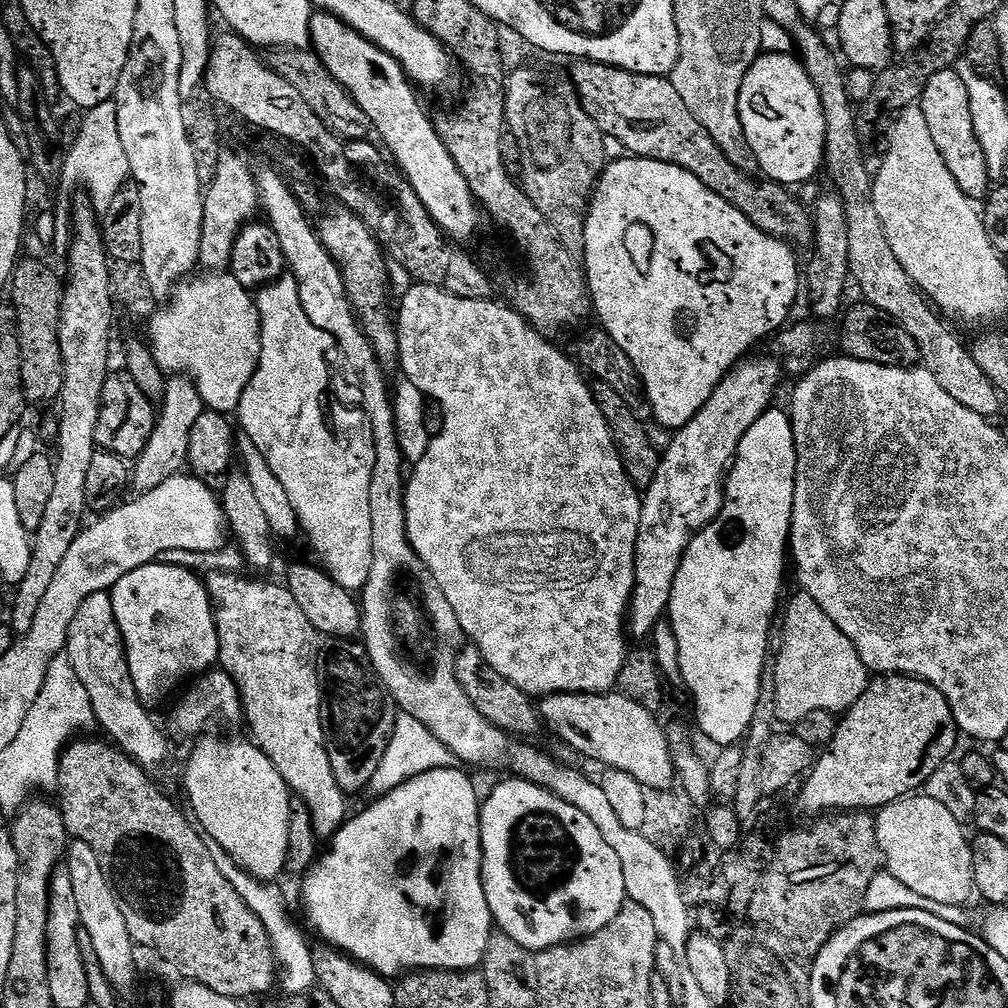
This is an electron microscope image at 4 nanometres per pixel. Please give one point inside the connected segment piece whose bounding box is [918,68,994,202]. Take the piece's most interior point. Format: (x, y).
(947, 106)

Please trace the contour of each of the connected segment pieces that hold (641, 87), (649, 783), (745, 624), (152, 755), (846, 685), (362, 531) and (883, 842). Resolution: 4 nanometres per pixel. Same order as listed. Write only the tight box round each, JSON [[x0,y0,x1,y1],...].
[[570,62,813,246],[538,690,677,788],[667,410,796,746],[66,592,168,770],[776,591,870,726],[238,274,374,594],[876,794,974,906]]

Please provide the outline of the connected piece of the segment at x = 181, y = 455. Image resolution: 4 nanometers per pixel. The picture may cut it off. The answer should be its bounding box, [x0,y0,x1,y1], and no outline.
[130,374,205,493]

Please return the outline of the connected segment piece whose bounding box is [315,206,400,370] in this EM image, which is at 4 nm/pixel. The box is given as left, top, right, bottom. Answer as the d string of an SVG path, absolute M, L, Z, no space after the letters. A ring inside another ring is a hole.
M343 206L333 207L321 218L320 224L318 220L316 233L320 235L322 246L326 246L330 258L334 258L342 274L342 282L348 301L352 304L352 311L356 313L356 321L360 323L370 346L374 346L378 362L386 370L395 369L400 362L400 333L394 319L394 304L388 301L390 284L386 279L386 264L384 268L385 253L380 241L362 218Z

